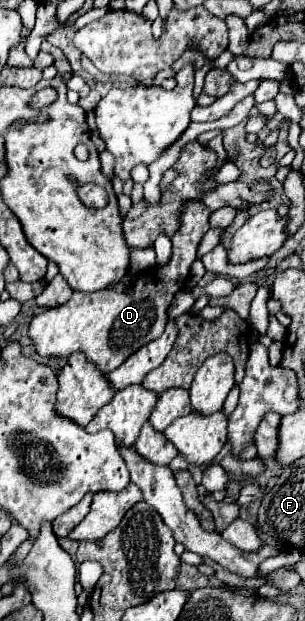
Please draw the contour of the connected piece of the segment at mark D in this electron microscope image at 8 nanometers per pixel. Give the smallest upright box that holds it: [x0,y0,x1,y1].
[29,202,209,374]

